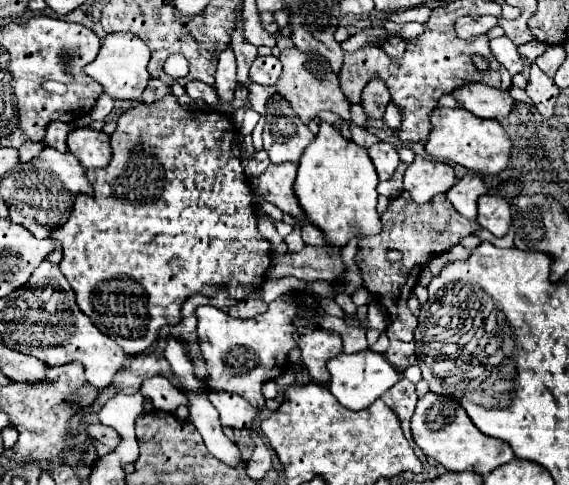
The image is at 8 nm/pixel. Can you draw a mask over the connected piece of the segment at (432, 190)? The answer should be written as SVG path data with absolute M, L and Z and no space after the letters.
M421 155L409 163L405 171L405 191L417 203L427 203L431 197L445 193L455 183L455 171L451 165L441 161L427 161Z

